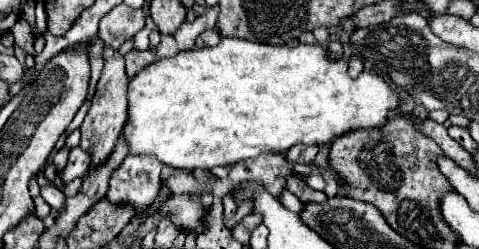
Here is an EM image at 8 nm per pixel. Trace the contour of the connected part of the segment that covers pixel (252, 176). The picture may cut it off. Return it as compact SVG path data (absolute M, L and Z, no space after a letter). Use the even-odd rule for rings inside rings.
M263 154L263 158L253 158L251 162L239 162L229 172L229 178L235 188L241 188L249 182L261 184L275 198L285 190L285 182L295 174L291 162L285 160L283 154Z

